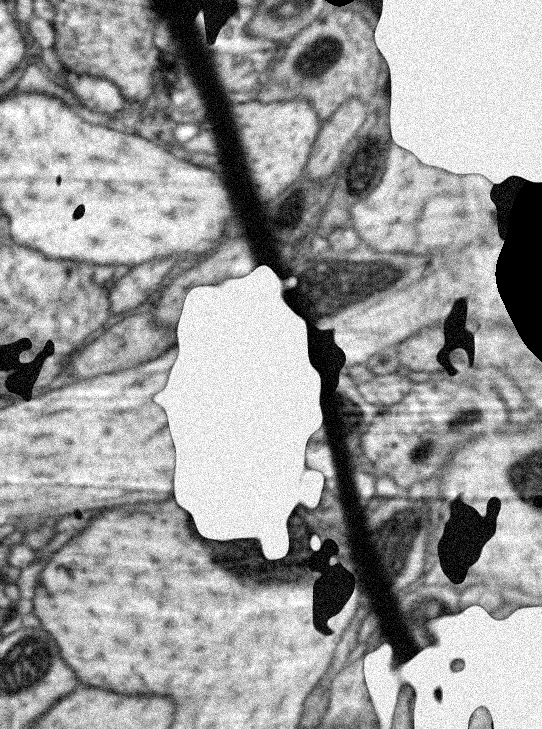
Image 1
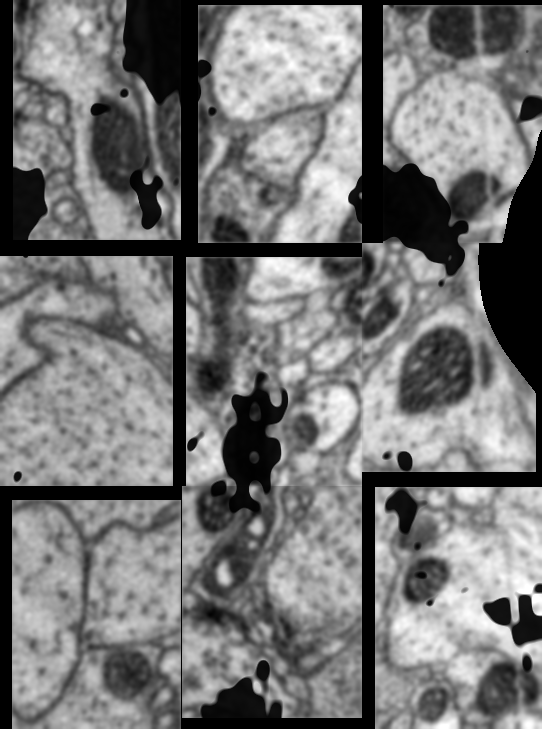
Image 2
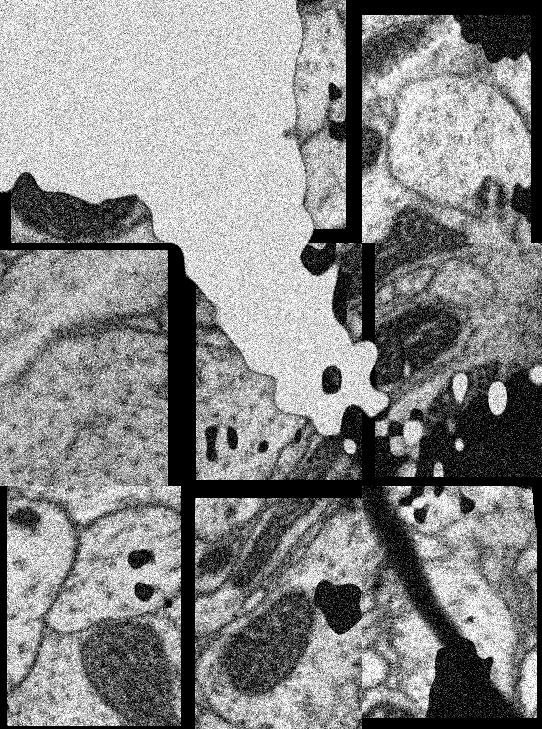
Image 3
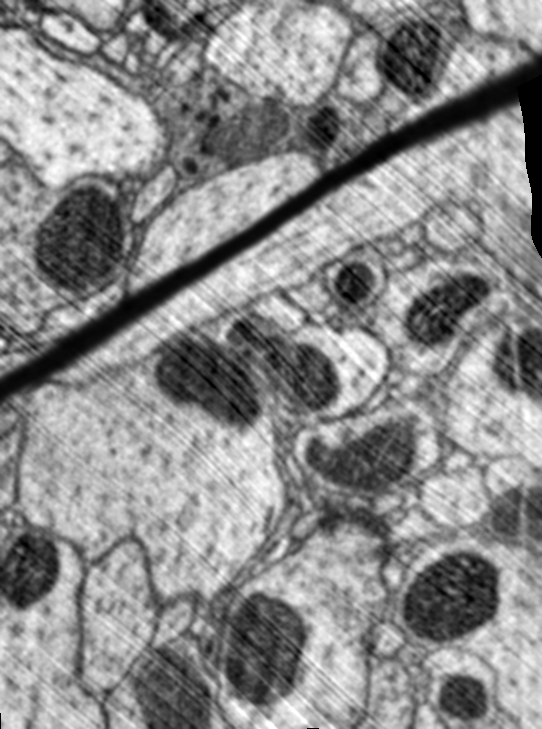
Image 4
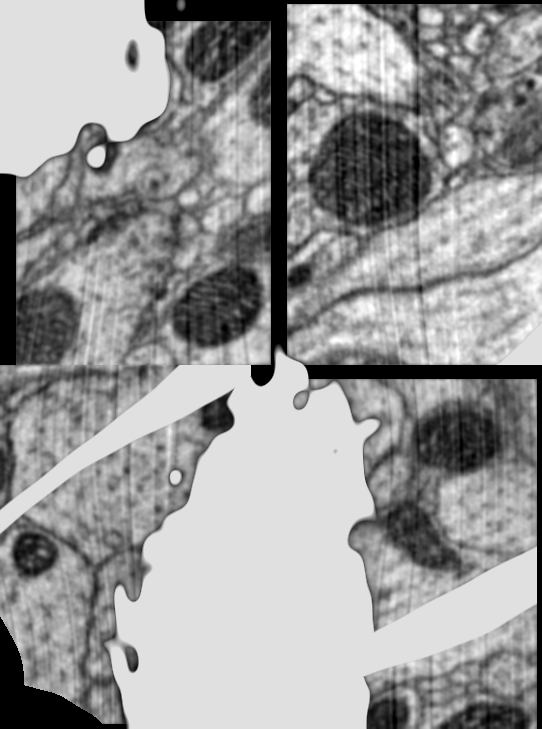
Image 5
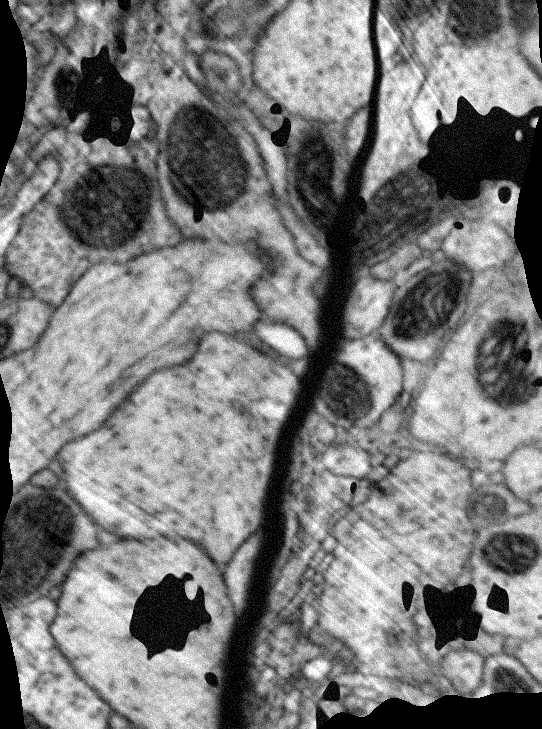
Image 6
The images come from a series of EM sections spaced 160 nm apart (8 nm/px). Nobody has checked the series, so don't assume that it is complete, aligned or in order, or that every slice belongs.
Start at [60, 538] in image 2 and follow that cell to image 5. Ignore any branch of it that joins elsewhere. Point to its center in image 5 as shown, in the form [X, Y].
[27, 622]

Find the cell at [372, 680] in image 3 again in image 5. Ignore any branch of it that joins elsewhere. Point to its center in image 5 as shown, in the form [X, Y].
[148, 364]

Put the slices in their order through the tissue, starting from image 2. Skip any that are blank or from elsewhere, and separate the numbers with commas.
2, 6, 3, 5, 4, 1

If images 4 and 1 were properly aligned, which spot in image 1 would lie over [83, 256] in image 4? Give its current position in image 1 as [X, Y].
[59, 316]

